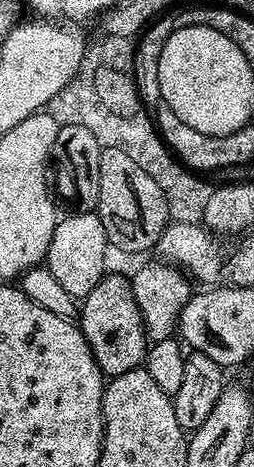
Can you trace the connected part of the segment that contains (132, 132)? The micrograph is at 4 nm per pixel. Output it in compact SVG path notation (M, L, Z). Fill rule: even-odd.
M93 76L80 77L76 81L70 82L65 88L61 88L61 92L57 92L57 96L53 96L49 112L53 116L53 120L57 120L60 126L84 126L89 128L89 132L93 132L93 136L97 136L100 147L121 148L121 152L125 152L125 156L130 156L144 172L149 172L149 176L153 176L153 180L157 180L157 184L165 196L168 217L172 221L177 223L200 223L202 221L205 207L209 204L209 196L213 196L215 186L201 179L204 177L188 170L186 165L175 160L174 156L167 151L168 143L160 137L156 123L150 113L131 114L126 112L114 114L104 110L98 94L96 80Z

